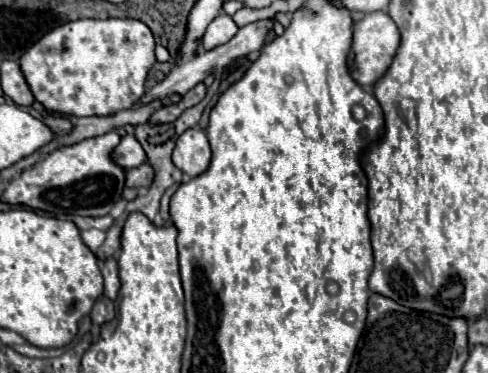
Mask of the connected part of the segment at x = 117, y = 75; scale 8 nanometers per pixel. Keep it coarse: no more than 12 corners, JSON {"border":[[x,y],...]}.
{"border":[[78,19],[18,63],[50,113],[114,115],[144,95],[154,37]]}

